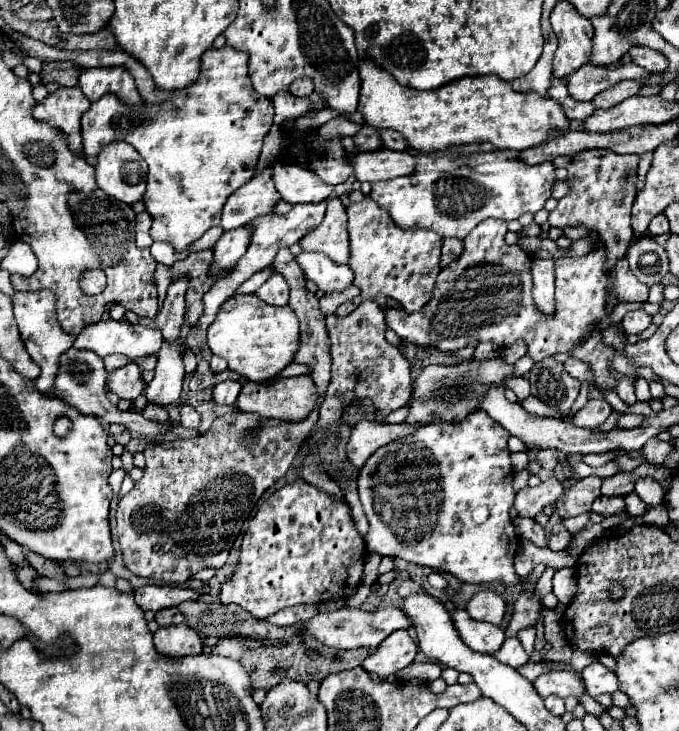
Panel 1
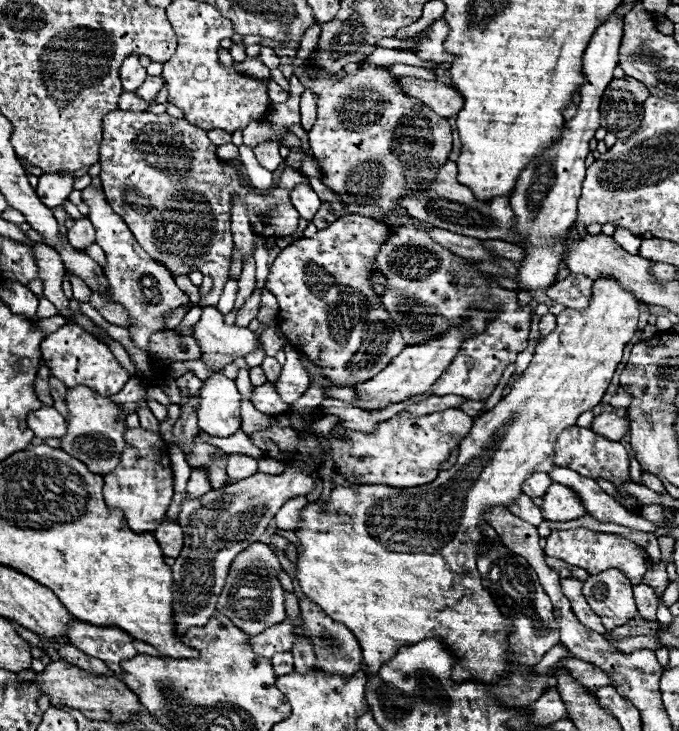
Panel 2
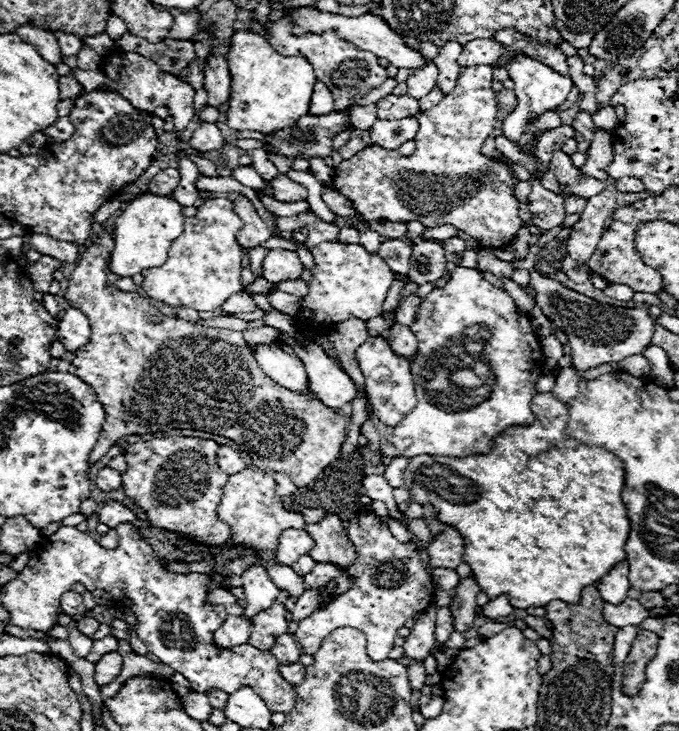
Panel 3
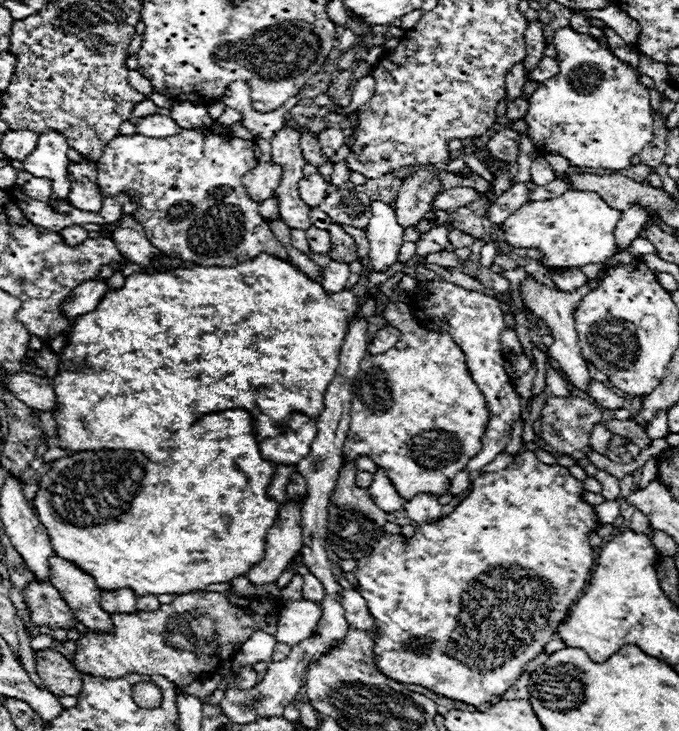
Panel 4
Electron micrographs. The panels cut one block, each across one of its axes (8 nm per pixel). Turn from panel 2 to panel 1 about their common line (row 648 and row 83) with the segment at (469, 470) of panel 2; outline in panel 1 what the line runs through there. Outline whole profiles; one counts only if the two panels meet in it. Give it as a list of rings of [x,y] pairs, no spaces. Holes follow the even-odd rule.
[[[360,60],[360,102],[358,102],[358,112],[364,116],[364,122],[374,128],[392,128],[398,130],[404,138],[408,138],[410,146],[414,150],[424,150],[424,152],[438,152],[446,150],[448,146],[458,146],[458,144],[474,144],[474,142],[490,142],[496,150],[526,150],[534,148],[542,142],[550,140],[552,130],[560,130],[562,134],[568,132],[570,120],[566,118],[562,106],[540,94],[520,94],[514,92],[510,82],[504,82],[502,78],[488,74],[488,76],[466,76],[456,82],[450,82],[438,90],[426,90],[426,92],[416,92],[406,86],[400,86],[382,70],[380,66],[374,66],[374,62]]]

